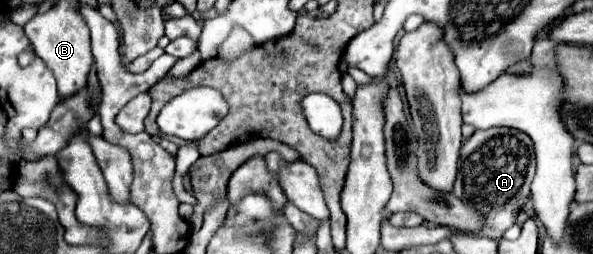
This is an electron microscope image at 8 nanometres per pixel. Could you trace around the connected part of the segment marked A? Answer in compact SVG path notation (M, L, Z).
M488 128L476 130L460 150L458 176L454 194L484 212L486 226L480 236L502 238L502 234L516 222L520 208L530 196L530 182L536 170L534 144L528 134L514 128Z

